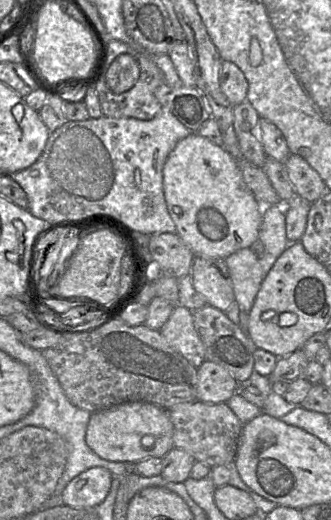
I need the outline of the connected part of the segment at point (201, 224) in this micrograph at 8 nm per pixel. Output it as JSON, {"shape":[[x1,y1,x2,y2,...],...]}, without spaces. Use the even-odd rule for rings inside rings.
{"shape":[[197,133,180,140,163,166,163,192,176,234,195,257,225,259,259,240,263,206,244,183,238,161,223,146]]}

